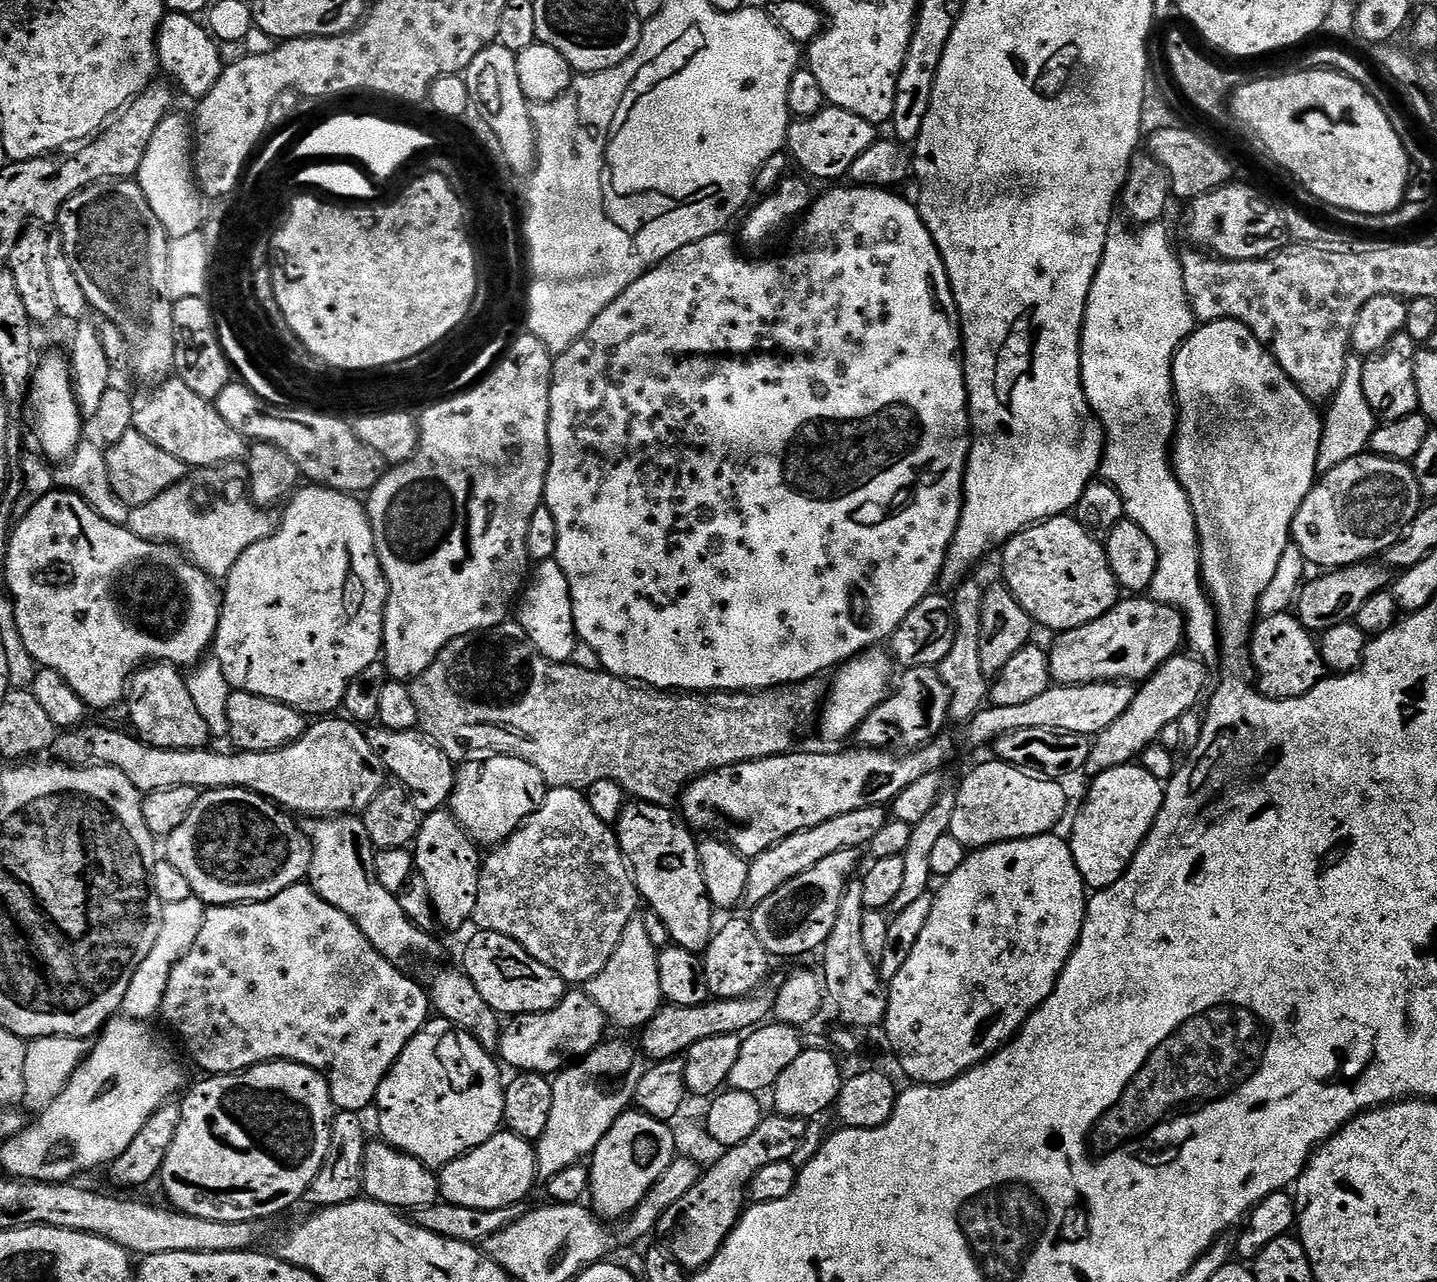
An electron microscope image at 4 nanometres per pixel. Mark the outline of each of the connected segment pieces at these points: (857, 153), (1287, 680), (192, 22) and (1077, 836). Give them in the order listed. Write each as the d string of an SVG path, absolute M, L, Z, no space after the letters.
M825 106L818 114L796 118L789 123L786 148L814 179L840 182L847 177L850 166L876 144L876 132L877 125L866 122L866 118L858 118L858 114L850 114L850 110Z
M1276 612L1255 625L1250 636L1250 664L1256 667L1255 687L1271 700L1300 700L1326 676L1317 637L1300 624L1295 615Z
M168 12L162 18L156 35L156 59L163 75L165 72L169 76L167 79L177 89L180 87L192 102L199 102L204 96L210 94L214 90L214 84L224 72L226 59L224 60L220 51L222 48L216 37L197 17Z
M1140 762L1097 772L1093 780L1096 781L1089 786L1088 797L1072 824L1070 843L1085 885L1099 890L1114 886L1136 857L1162 810L1165 785Z

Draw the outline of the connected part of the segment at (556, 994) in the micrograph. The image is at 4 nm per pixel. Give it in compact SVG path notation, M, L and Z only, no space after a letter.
M483 930L473 933L464 948L462 971L468 975L470 982L474 982L474 986L478 986L478 994L482 994L482 998L486 998L488 1005L501 1017L549 1012L562 1002L566 991L564 979L554 974L550 966L542 966L542 962L514 942L514 938Z

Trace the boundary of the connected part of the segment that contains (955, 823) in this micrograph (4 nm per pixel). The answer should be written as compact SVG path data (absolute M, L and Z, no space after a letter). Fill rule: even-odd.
M989 759L989 764L980 764L964 781L960 788L955 789L956 805L952 819L951 835L958 838L965 848L975 850L989 848L991 844L1001 844L1007 840L1025 840L1031 836L1043 836L1051 833L1052 828L1064 816L1068 808L1068 796L1059 779L1045 778L1040 774L1033 774L1023 768L1015 768L1012 764L1005 764L1003 760Z

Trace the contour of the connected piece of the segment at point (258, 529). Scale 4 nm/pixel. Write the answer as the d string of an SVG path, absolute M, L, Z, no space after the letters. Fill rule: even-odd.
M220 470L215 473L217 482L224 484L224 492L207 492L202 485L195 484L191 478L185 478L174 487L158 494L158 498L154 498L149 504L135 505L129 511L126 527L143 540L154 540L179 548L207 576L211 576L217 582L223 581L238 562L238 558L242 558L242 554L250 550L250 546L270 538L278 530L277 517L272 517L273 513L269 509L262 508L252 501L245 477L227 476L224 472L227 471Z

